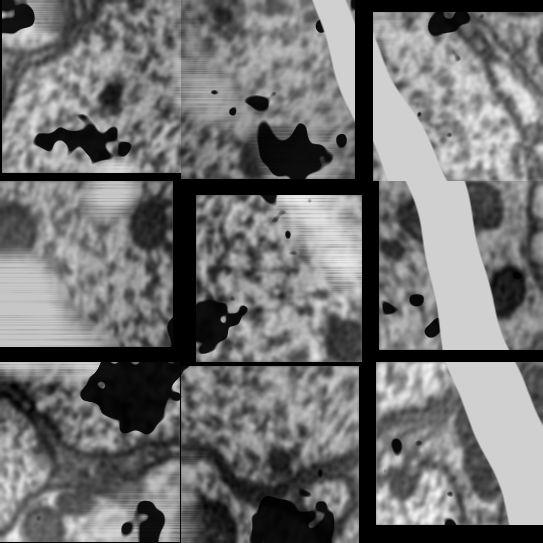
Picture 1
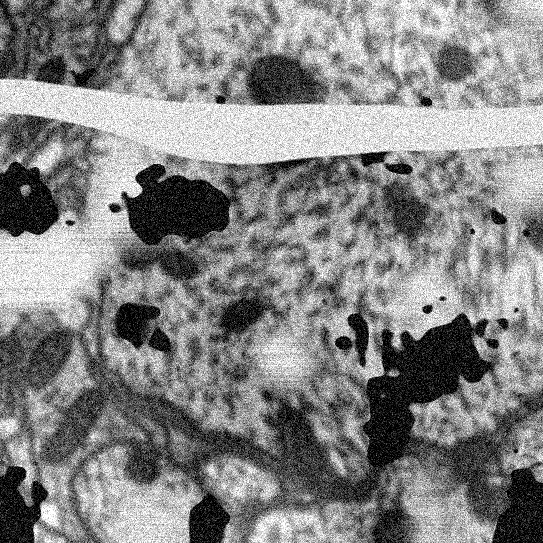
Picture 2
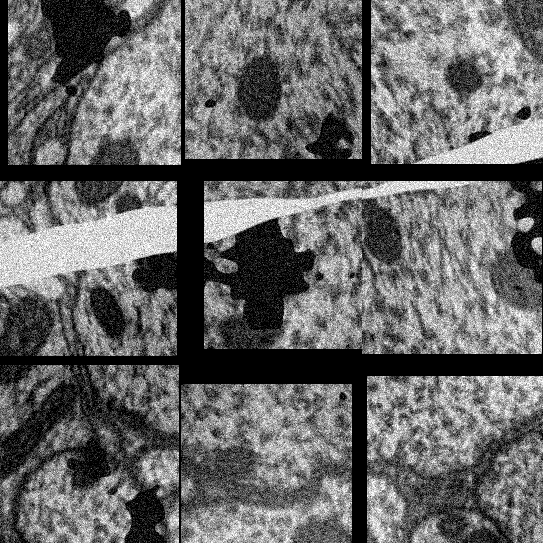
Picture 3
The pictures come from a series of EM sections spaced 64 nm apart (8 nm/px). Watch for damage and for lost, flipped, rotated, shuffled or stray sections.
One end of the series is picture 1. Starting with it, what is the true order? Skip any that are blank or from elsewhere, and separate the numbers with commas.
1, 3, 2

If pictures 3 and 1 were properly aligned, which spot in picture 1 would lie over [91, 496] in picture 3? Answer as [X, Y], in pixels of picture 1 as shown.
[396, 510]

